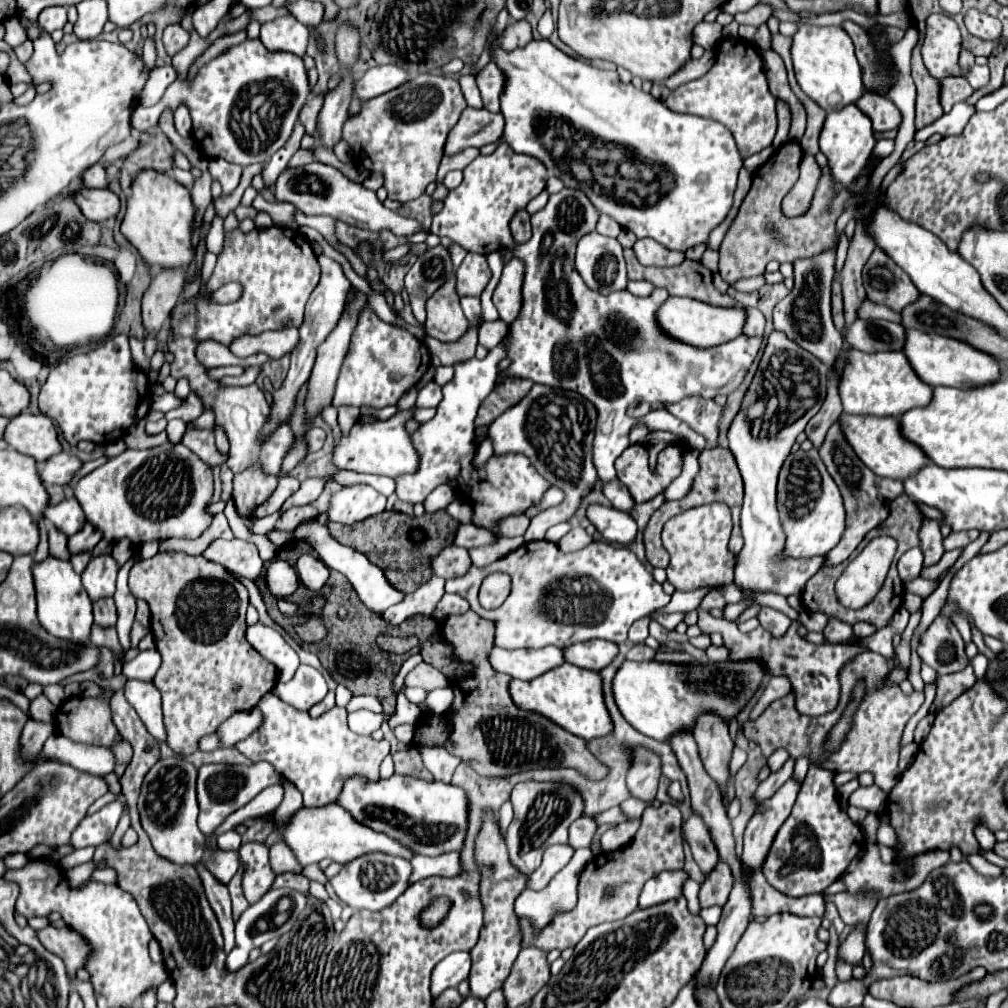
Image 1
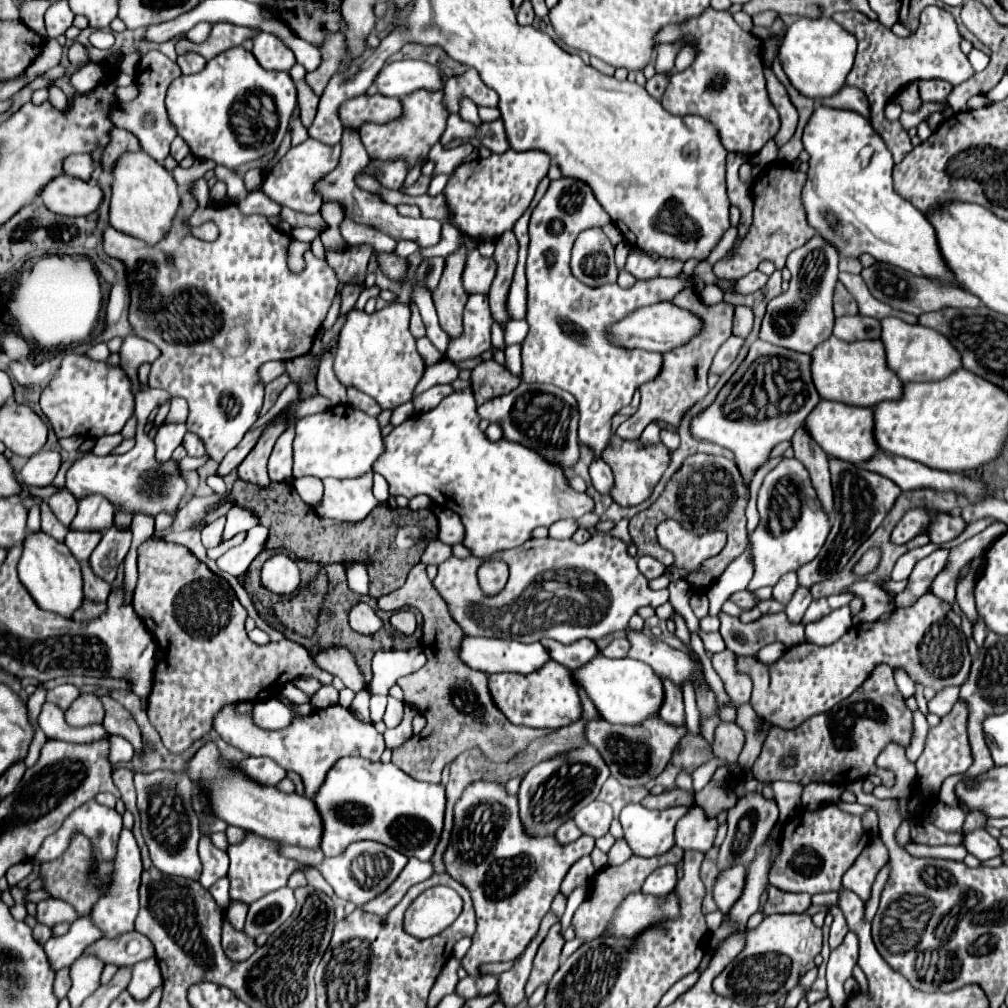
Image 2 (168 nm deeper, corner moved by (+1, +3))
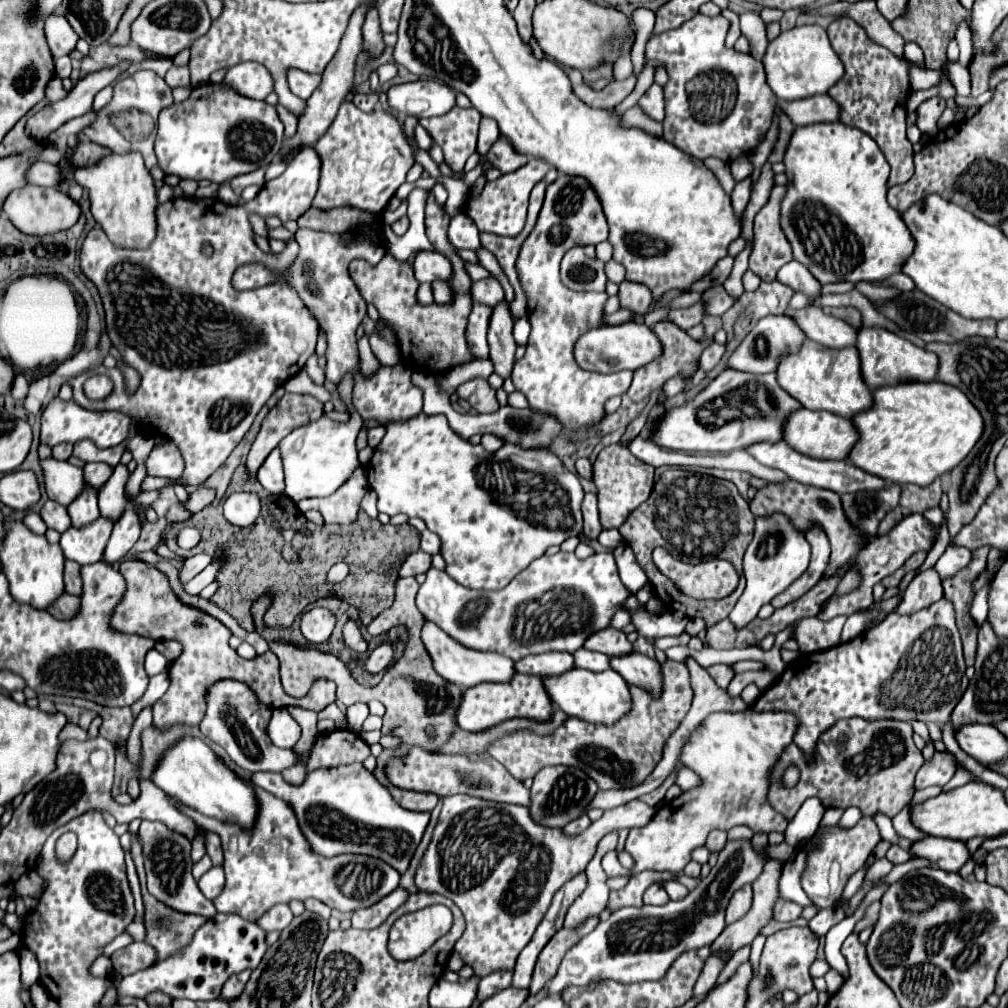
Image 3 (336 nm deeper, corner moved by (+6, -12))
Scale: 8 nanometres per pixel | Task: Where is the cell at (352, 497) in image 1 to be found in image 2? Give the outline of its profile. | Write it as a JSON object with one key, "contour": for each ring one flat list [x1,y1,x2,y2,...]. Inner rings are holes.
{"contour":[[372,473,354,479,326,479,320,517,334,521,362,521,378,505,372,495]]}

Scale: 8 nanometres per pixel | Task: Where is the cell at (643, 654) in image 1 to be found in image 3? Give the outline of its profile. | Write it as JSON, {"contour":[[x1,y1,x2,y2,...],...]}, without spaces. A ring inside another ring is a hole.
{"contour":[[581,648,573,656,575,656,575,666,577,668,587,668,591,672,603,672,603,670,611,668,609,656,605,656,601,652,593,652,593,650]]}

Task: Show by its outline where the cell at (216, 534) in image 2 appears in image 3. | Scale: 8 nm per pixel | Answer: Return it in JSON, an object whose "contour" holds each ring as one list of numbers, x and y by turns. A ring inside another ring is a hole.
{"contour":[[195,554,191,558,185,560,185,568,181,570,181,580,189,582,195,574,199,574,207,564,211,562,211,558,207,554]]}

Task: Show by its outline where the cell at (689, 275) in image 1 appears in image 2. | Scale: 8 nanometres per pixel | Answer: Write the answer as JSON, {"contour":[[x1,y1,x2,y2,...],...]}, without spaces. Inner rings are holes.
{"contour":[[684,289,682,293,678,293,676,305,694,313,702,321,702,329,700,329,698,337,690,339,684,347,680,345,678,349,672,349,670,353,662,353,662,369,660,369,658,377,654,381,648,381,646,385,638,387,638,391,640,391,638,411,616,429,618,437,622,437,622,439,638,439,642,435,642,431,646,429,646,425,654,423,654,421,666,421,666,423,678,425,682,415,688,411,688,407,692,407,696,401,700,401,708,393,706,375,712,365,712,359,714,359,718,347,732,335,734,305,722,301,718,305,704,307,700,303,698,293,692,289]]}

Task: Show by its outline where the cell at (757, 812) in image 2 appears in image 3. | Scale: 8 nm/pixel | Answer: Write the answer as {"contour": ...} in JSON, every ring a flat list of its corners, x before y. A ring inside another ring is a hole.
{"contour":[[749,838,727,840,723,850,719,852,717,864,711,868,711,874,707,878,701,878,697,888,693,892,689,892,683,900,679,900,679,902,669,900,663,906,641,906,641,908,625,906,625,908,619,908,617,912,613,912,605,922,599,922,591,934,581,938,565,954,557,976,551,980,549,994,559,994,569,984,585,986,593,980,617,980,617,982,625,982,625,984,643,982,643,980,659,980,661,976,665,976,669,964,673,964,673,960,681,952,693,950,693,948,703,948,705,944,711,944,721,934,721,930,725,928,723,918,725,918,725,908,729,904,729,896,733,896,733,892,737,888,741,888,743,884,751,884,753,880,757,880,757,876,763,872,763,866,765,866,765,854,757,852]]}

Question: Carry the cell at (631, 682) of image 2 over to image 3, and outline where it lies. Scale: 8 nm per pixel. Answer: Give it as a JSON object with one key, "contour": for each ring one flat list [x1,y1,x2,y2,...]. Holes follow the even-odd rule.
{"contour":[[573,668,561,676,543,678,543,684,545,684,547,694,551,696,553,704,557,704,569,716,575,716,575,718,591,722,591,724,613,726,623,716,627,716,633,706,631,694,629,694,629,684,619,676,619,672,615,672,611,668,605,672,589,672,583,668]]}

